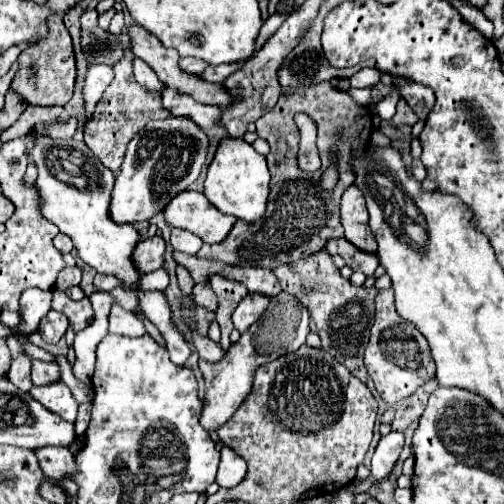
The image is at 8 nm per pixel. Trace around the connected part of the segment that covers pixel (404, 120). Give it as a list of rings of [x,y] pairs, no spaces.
[[[400,98],[392,122],[394,122],[396,126],[402,126],[402,124],[416,124],[416,120],[418,120],[418,116],[414,114],[414,110],[408,106],[408,102],[406,102],[404,98]]]

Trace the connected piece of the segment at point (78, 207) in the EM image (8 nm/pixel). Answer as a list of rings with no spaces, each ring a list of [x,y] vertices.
[[[46,134],[38,136],[28,148],[32,162],[38,168],[36,192],[40,196],[42,216],[56,224],[62,234],[70,236],[78,256],[100,274],[112,274],[124,282],[124,290],[134,290],[138,270],[132,268],[132,250],[138,244],[138,232],[132,226],[120,226],[108,218],[108,202],[114,174],[90,152],[84,142],[52,140]]]

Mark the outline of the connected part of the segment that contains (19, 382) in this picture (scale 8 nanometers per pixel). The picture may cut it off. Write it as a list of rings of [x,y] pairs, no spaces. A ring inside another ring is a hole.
[[[22,352],[18,358],[12,360],[8,378],[10,378],[12,384],[18,386],[18,390],[28,392],[28,390],[32,388],[32,382],[30,382],[30,370],[32,370],[32,360]]]

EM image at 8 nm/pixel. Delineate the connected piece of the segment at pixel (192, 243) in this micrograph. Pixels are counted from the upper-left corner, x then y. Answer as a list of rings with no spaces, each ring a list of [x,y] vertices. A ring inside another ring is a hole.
[[[174,228],[172,230],[172,238],[170,238],[170,246],[174,250],[180,250],[180,252],[186,252],[186,254],[198,254],[198,250],[202,248],[202,240],[188,232],[188,230],[180,230],[180,228]]]

